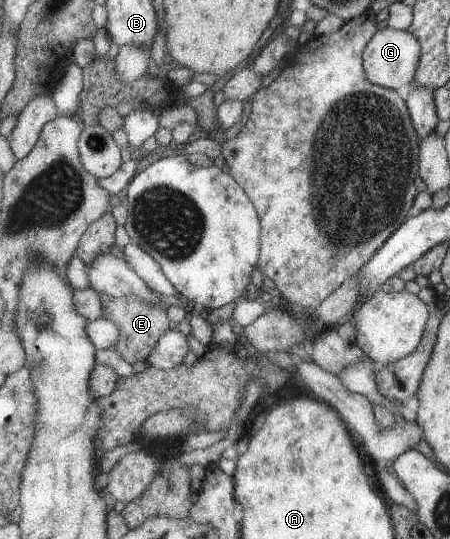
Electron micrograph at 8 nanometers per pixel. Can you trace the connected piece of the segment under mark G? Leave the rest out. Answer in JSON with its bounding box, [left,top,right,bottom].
[364,26,422,90]

